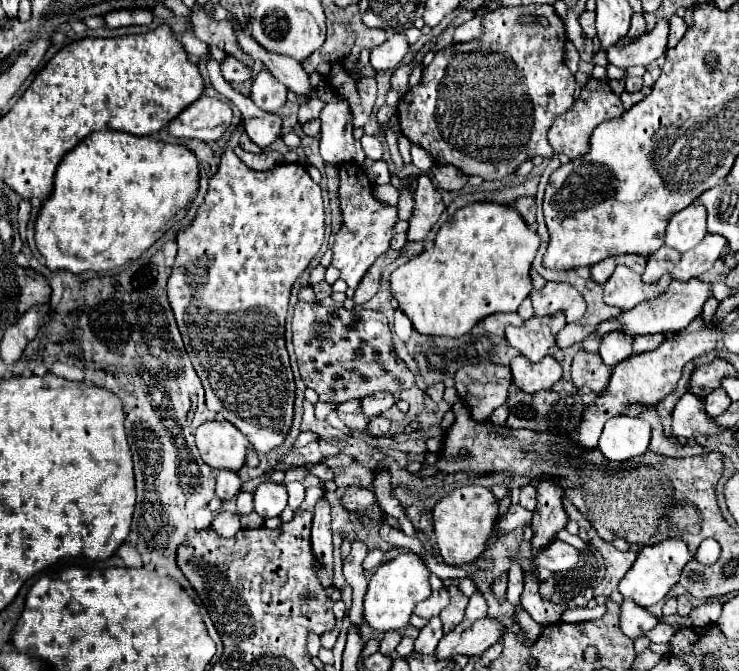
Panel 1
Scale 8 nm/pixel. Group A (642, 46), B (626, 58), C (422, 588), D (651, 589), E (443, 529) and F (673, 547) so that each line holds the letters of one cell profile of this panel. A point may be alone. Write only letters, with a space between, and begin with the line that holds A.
A B
C
D F
E

